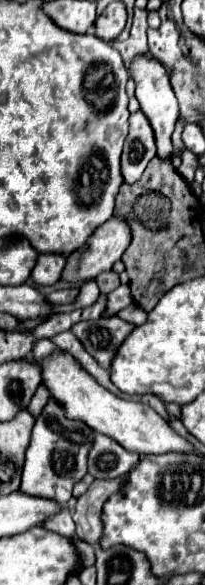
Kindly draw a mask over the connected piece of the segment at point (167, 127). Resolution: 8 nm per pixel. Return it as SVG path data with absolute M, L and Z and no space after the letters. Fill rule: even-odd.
M143 53L143 55L137 55L129 67L129 73L137 85L135 89L135 97L141 105L141 111L147 115L153 131L155 131L155 141L157 141L157 155L159 157L169 157L171 151L173 151L173 145L171 145L171 133L175 129L175 123L179 119L179 107L177 107L177 99L175 99L175 93L171 89L171 83L169 83L169 71L165 69L165 65L155 59L151 53Z

